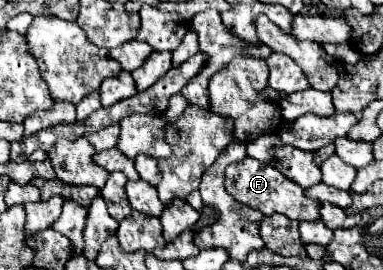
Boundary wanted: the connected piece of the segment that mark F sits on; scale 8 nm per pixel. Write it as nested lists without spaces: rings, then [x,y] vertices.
[[[244,158],[244,162],[234,162],[230,166],[226,166],[224,170],[224,186],[226,190],[232,194],[234,200],[260,210],[262,214],[274,214],[280,212],[284,216],[288,216],[290,220],[320,220],[320,202],[310,200],[304,196],[304,190],[294,184],[292,180],[288,180],[280,170],[276,170],[270,164],[262,164],[254,158]]]

